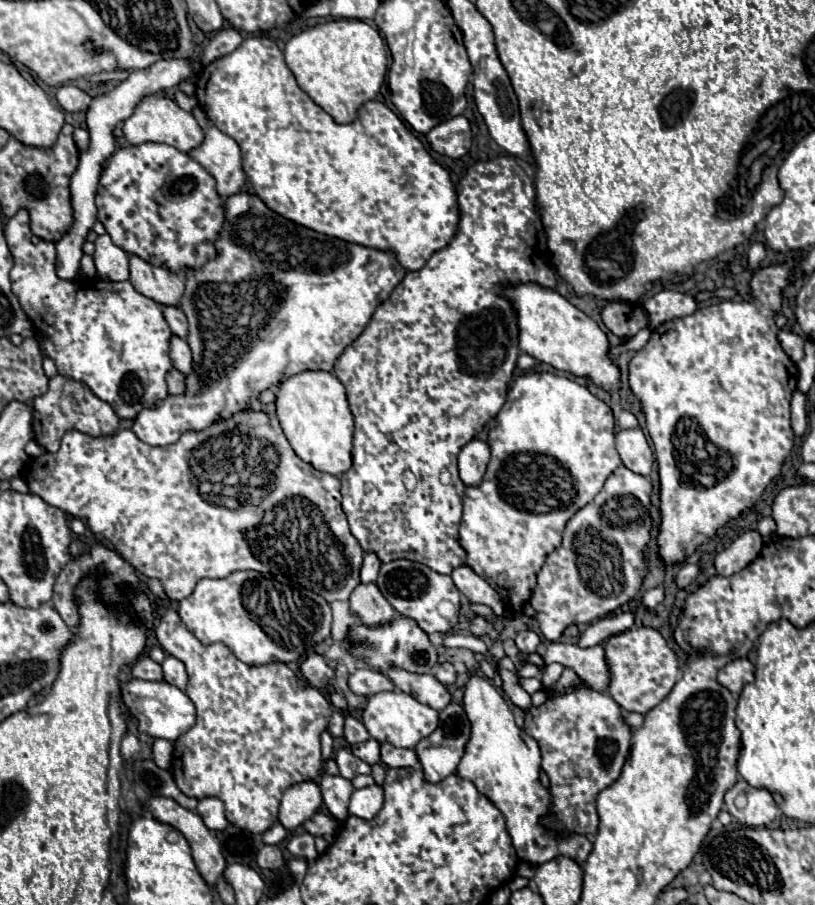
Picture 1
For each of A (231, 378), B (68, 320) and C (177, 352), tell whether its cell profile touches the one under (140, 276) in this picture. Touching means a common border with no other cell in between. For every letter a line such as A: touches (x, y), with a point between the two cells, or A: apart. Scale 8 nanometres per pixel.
A: touches (183, 289)
B: touches (142, 293)
C: apart

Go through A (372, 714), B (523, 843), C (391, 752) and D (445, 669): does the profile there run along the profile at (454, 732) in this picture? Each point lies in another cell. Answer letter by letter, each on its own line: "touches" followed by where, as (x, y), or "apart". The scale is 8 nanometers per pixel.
A: touches (431, 733)
B: touches (468, 736)
C: touches (416, 757)
D: apart

